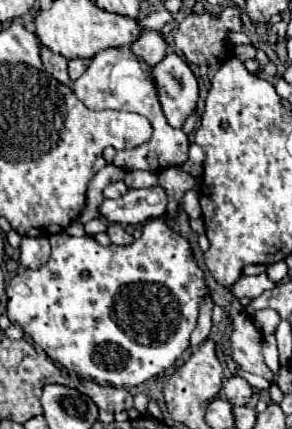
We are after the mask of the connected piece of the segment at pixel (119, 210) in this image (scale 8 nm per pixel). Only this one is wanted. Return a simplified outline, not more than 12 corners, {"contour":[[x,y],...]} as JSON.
{"contour":[[160,186],[130,188],[104,200],[98,214],[112,224],[144,224],[166,214]]}

